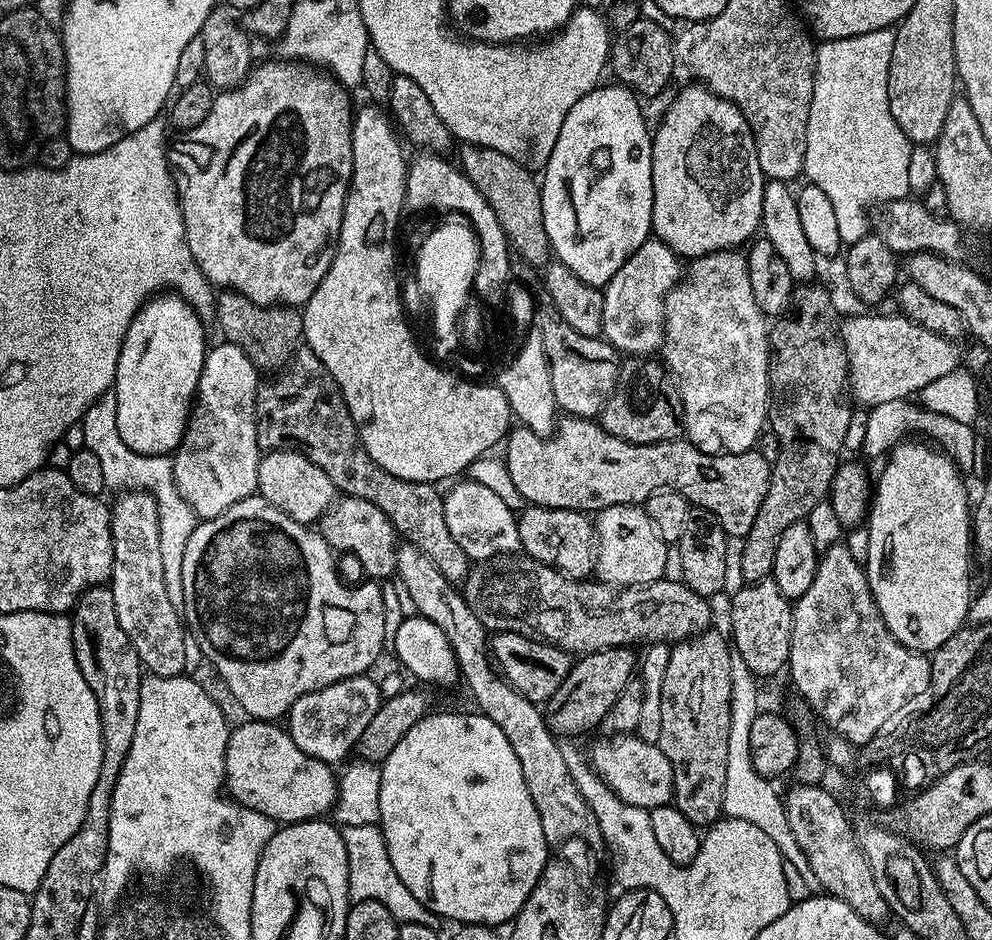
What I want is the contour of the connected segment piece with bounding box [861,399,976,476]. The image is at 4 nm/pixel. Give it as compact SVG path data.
M895 399L889 402L880 402L867 411L866 438L861 451L863 455L876 456L894 448L901 441L902 436L910 432L923 432L923 437L936 443L954 461L961 475L968 476L976 466L976 434L971 424L959 422L922 407L911 399Z

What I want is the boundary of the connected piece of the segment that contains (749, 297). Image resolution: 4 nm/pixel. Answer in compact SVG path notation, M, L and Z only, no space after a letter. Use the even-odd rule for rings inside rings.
M725 250L691 261L692 280L681 279L664 299L662 363L680 393L684 431L689 444L711 456L751 452L768 424L769 317L754 299L748 258L743 251Z

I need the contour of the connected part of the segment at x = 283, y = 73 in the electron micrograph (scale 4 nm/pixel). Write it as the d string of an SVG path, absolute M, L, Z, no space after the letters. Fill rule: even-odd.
M278 58L278 60L272 60L272 61L270 61L270 62L269 62L269 64L260 64L260 63L257 63L257 64L256 64L256 65L255 65L255 67L253 67L253 69L252 69L252 71L251 71L251 72L249 72L249 73L248 73L248 76L247 76L247 78L245 78L245 79L244 79L244 81L243 81L243 82L241 82L241 83L240 83L240 87L238 87L238 88L230 88L230 89L227 89L227 90L224 90L224 91L221 91L221 92L220 92L220 93L219 93L219 95L217 95L217 96L216 96L216 97L215 97L215 99L213 99L213 101L212 101L212 105L211 105L211 106L210 106L210 114L206 114L206 122L202 122L202 123L201 123L201 124L200 124L200 125L198 125L198 126L194 126L194 127L193 127L193 128L191 128L191 129L190 129L190 130L186 130L186 131L185 131L185 132L180 132L180 133L179 133L179 134L176 134L176 137L174 137L174 138L173 138L173 140L172 140L172 137L171 137L171 140L170 140L170 147L169 147L169 149L168 149L168 163L169 163L169 164L171 164L171 166L172 166L172 170L173 170L173 173L174 173L174 175L175 175L175 178L176 178L176 193L177 193L177 194L178 194L178 198L179 198L179 199L180 199L180 209L181 209L181 210L182 210L182 222L183 222L183 223L184 223L184 229L185 229L185 230L186 230L186 246L190 246L190 254L191 254L191 255L192 255L192 257L193 257L193 258L194 258L194 262L195 262L195 263L196 263L196 265L197 265L197 266L198 266L198 270L202 270L202 274L203 274L203 275L204 275L204 277L205 277L205 278L206 278L206 279L208 279L208 282L209 282L209 284L211 284L211 285L213 285L213 286L215 286L215 287L216 287L216 288L217 288L217 289L220 289L220 290L227 290L227 291L229 291L229 292L237 292L237 293L238 293L238 294L242 294L242 295L243 295L243 296L245 296L245 297L246 297L246 298L250 298L250 302L254 302L254 303L255 303L255 304L266 304L266 305L269 305L269 306L303 306L303 305L305 305L305 304L307 304L307 303L308 303L308 299L309 299L309 298L311 298L311 297L312 297L312 295L313 295L313 294L314 294L314 290L318 290L318 286L319 286L319 285L320 285L320 283L321 283L321 282L322 282L322 278L326 278L326 270L330 270L330 262L331 262L331 261L332 261L332 252L331 252L331 251L329 251L329 249L331 249L331 248L332 248L332 247L333 247L333 245L335 245L335 243L336 243L336 240L337 240L337 239L338 239L338 238L339 238L339 236L340 236L340 227L341 227L341 226L342 226L342 214L343 214L343 213L344 213L344 203L345 203L345 202L346 202L346 198L347 198L347 197L348 197L348 187L349 187L349 186L350 186L350 182L351 182L351 181L352 181L352 118L353 118L353 115L354 115L354 103L353 103L353 104L352 104L352 100L351 100L351 98L350 98L350 97L348 97L348 94L350 94L350 92L349 92L349 89L348 89L348 88L347 88L347 87L345 87L345 86L344 86L344 85L342 85L342 84L341 84L341 83L340 83L340 82L339 82L339 81L337 81L337 80L336 80L336 79L335 79L335 78L333 78L333 77L332 77L332 76L331 76L331 75L328 75L328 74L325 74L325 73L324 73L324 72L323 72L323 71L320 71L320 70L317 70L317 69L316 69L316 68L315 68L315 67L312 67L312 66L309 66L309 65L308 65L308 64L307 64L307 63L303 63L303 62L293 62L293 61L292 61L292 60L291 60L291 59L285 59L285 58Z

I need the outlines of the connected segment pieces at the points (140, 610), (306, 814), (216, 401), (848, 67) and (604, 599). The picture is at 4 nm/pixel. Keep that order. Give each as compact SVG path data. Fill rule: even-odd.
M124 490L119 493L116 505L111 505L112 513L112 574L110 587L114 594L114 610L130 646L138 654L141 665L154 676L178 676L188 664L188 644L186 625L177 605L166 594L166 582L162 570L162 554L158 551L158 508L156 499L148 492Z
M253 719L244 723L248 724L235 725L228 733L224 755L227 795L258 814L266 814L280 826L327 817L336 802L337 773L298 750L292 735L279 723Z
M219 342L207 349L204 353L204 365L202 366L202 374L200 381L196 387L196 399L192 406L192 415L188 417L188 425L184 431L184 437L180 445L176 447L174 455L171 457L172 469L174 470L174 482L178 486L178 494L182 494L182 498L186 498L186 502L190 502L190 506L196 511L200 520L209 520L218 514L222 514L230 506L234 506L234 502L242 502L246 497L256 492L256 483L258 482L258 466L260 465L260 457L262 449L258 438L256 437L256 389L258 387L258 369L252 365L250 358L246 358L246 354L238 346L227 342Z
M895 27L874 30L870 34L858 34L850 38L838 38L837 40L825 40L816 48L816 73L814 74L814 94L810 102L810 118L806 126L806 154L804 155L803 175L809 176L816 183L816 188L828 199L832 207L832 216L836 219L836 232L844 246L852 245L870 232L870 213L877 206L889 204L892 200L902 200L909 195L906 170L910 167L910 154L913 143L906 138L904 131L894 122L888 105L888 71L890 70L890 54L894 54Z
M520 558L517 564L504 563L508 562L473 567L462 581L465 602L492 634L513 632L554 644L569 654L587 654L603 648L636 646L644 639L664 642L675 632L677 641L686 640L709 631L711 625L711 603L679 579L655 580L643 588L615 592L599 582L571 580L537 560Z

